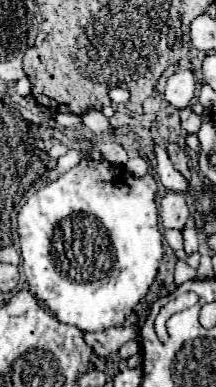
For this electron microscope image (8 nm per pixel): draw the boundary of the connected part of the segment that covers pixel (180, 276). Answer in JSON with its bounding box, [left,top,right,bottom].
[174,259,199,285]

